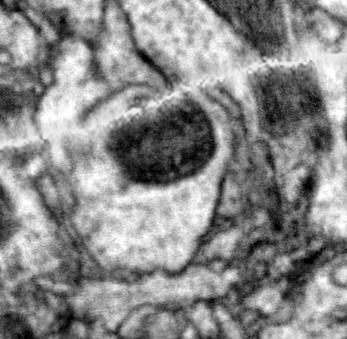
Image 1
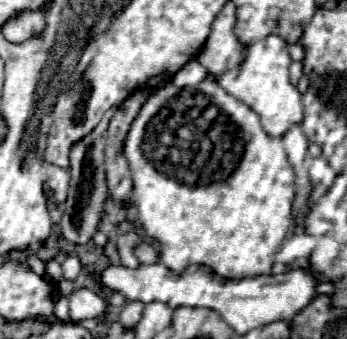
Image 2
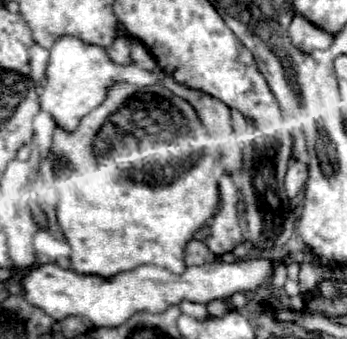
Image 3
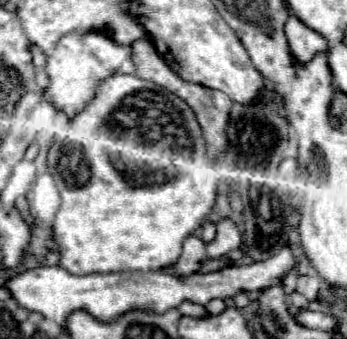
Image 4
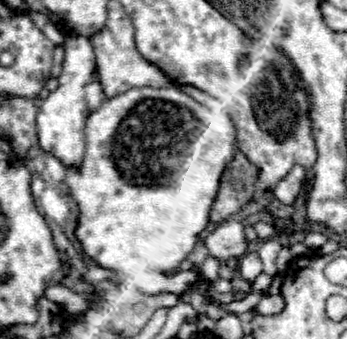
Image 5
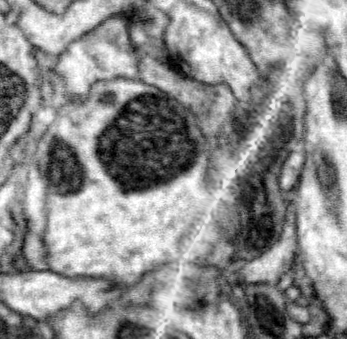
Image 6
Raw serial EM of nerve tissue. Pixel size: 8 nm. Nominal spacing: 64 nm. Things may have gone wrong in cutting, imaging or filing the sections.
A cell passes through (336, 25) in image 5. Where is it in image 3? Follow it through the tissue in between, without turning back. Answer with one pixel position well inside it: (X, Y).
(305, 35)

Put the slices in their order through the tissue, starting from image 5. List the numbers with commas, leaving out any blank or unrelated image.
5, 1, 2, 3, 4, 6

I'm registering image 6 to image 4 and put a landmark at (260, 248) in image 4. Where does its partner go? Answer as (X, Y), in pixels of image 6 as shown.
(256, 242)

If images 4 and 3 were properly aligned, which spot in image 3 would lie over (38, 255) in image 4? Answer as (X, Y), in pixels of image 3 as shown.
(38, 253)

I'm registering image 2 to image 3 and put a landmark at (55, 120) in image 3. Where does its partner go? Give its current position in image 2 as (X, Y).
(285, 119)

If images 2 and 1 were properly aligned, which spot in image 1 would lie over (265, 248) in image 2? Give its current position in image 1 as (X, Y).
(87, 247)

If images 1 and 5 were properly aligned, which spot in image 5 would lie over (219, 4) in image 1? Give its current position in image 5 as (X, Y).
(223, 8)

